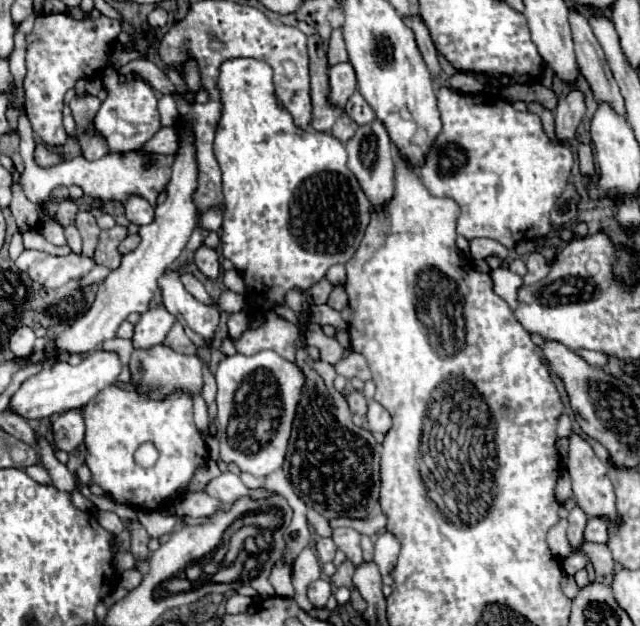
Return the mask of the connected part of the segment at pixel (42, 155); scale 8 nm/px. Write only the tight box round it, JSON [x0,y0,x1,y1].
[35,142,63,166]

